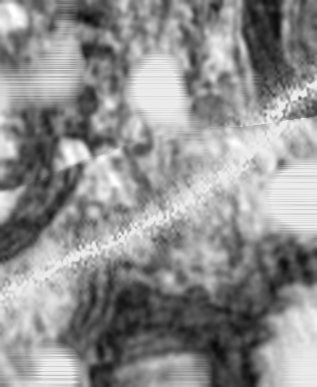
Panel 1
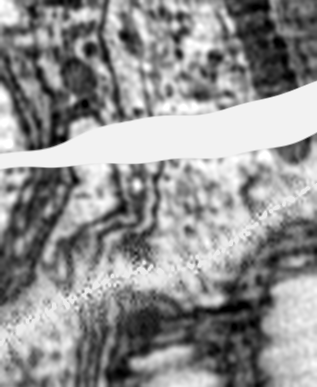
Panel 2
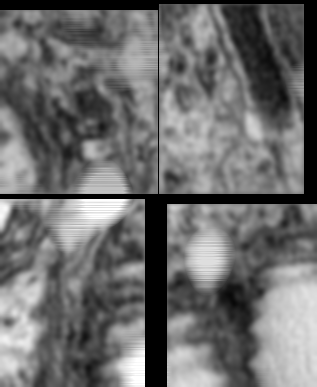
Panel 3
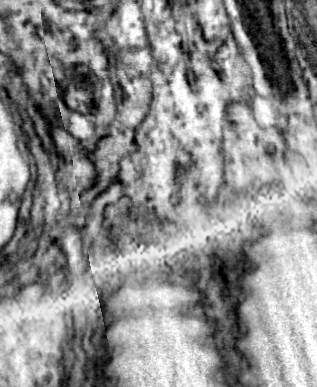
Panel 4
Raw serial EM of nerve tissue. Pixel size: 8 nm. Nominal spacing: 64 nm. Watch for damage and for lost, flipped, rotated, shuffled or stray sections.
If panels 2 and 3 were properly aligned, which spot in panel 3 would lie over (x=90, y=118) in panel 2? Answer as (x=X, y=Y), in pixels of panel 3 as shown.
(x=106, y=138)

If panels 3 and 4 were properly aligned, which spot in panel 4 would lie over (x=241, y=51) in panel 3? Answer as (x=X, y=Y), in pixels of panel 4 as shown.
(x=253, y=42)

